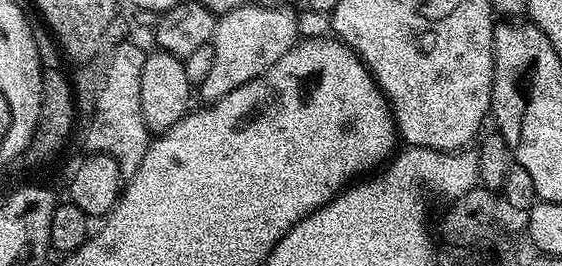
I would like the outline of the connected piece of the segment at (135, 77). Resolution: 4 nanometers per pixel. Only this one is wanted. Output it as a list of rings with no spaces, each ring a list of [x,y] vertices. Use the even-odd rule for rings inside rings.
[[[132,41],[116,44],[113,56],[107,60],[106,85],[99,93],[96,108],[85,131],[85,143],[93,153],[109,155],[119,165],[122,180],[127,181],[139,169],[151,142],[149,126],[143,121],[143,101],[139,101],[139,80],[143,78],[143,61],[147,54]]]

